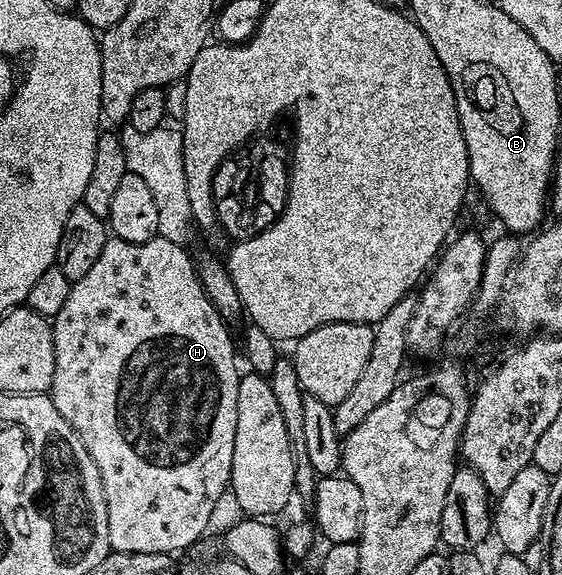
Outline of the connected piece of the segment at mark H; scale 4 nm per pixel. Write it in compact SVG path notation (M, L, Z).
M155 235L146 242L130 242L120 240L119 238L109 237L106 241L104 249L100 252L100 257L96 260L96 264L92 264L88 276L84 276L78 282L71 285L68 292L68 300L64 300L64 308L60 308L60 312L54 319L52 325L54 328L54 347L56 348L56 372L52 372L52 384L49 388L50 399L56 404L56 412L60 412L60 416L64 416L64 420L68 420L68 424L76 432L76 436L80 436L80 440L84 444L84 448L88 448L88 456L92 456L92 460L96 464L96 468L100 472L100 480L104 484L104 500L108 508L108 540L110 548L113 552L164 552L165 554L177 555L178 550L182 552L189 551L195 542L203 537L202 533L210 526L210 517L214 514L214 509L218 506L218 501L222 498L222 493L227 493L230 485L230 473L232 472L232 448L236 444L236 400L238 399L238 380L240 377L240 369L234 363L234 350L236 354L236 342L230 339L231 327L223 320L215 306L212 305L210 298L204 292L202 282L198 278L197 267L193 257L190 258L186 252L186 248L178 243L170 242L160 235Z

